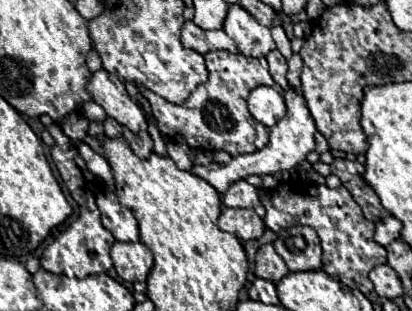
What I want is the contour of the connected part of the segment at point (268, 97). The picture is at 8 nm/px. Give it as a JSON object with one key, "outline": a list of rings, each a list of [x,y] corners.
{"outline":[[[256,86],[248,94],[248,110],[250,114],[264,126],[272,128],[286,114],[286,104],[280,92],[270,86]]]}

